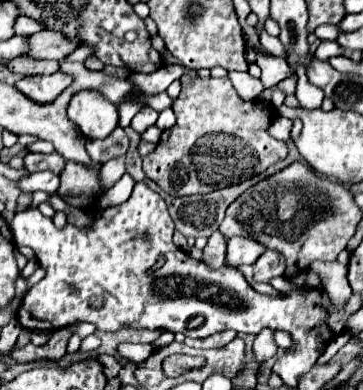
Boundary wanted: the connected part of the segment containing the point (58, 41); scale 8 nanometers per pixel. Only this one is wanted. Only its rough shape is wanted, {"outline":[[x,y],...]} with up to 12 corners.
{"outline":[[55,31],[29,35],[29,59],[61,61],[77,49]]}

